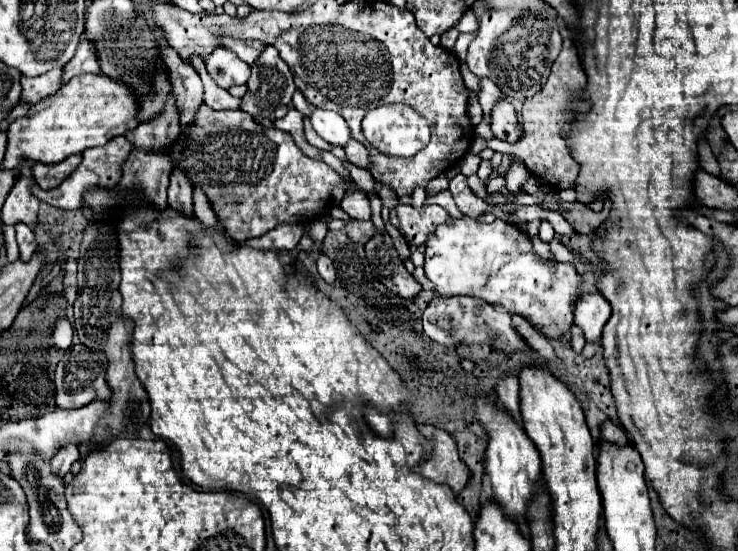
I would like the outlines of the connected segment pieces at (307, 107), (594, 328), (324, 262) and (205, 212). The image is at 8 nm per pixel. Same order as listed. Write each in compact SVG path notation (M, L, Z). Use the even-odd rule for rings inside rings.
M295 91L295 95L293 95L293 107L301 113L301 115L305 115L305 117L311 117L311 111L313 111L313 105L303 97L303 93L301 95L297 95L297 91Z
M583 293L573 311L573 321L585 331L587 341L601 341L601 329L611 317L611 305L601 293Z
M321 255L319 261L317 261L317 271L319 275L327 281L327 283L333 283L335 281L335 267L333 267L333 261L327 257L327 255Z
M193 189L193 211L195 211L195 217L205 223L205 225L217 225L217 215L213 213L213 207L207 199L207 195L199 189Z

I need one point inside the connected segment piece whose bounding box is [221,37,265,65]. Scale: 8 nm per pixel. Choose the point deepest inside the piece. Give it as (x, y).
(248, 51)

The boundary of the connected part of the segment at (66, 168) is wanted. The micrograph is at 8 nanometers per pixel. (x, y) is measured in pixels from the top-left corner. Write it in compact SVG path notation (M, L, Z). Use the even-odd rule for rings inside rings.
M71 155L55 165L33 163L33 179L41 189L55 189L79 167L79 163L81 163L81 155Z

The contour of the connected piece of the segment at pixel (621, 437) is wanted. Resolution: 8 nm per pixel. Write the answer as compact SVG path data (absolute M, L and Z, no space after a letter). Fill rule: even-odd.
M605 421L601 425L601 437L611 441L611 443L617 443L617 445L627 445L627 437L625 437L625 431L617 425L613 425L611 421Z

